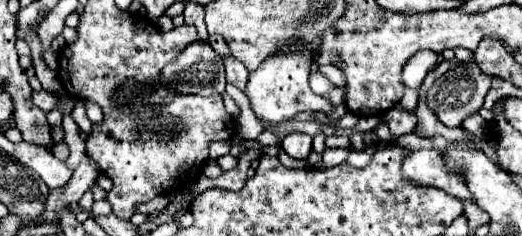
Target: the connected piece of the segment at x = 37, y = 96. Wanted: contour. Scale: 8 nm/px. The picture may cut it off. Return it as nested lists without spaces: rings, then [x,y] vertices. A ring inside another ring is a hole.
[[[33,91],[31,93],[31,99],[35,105],[39,105],[43,111],[51,111],[51,107],[55,107],[57,103],[57,97],[47,93],[47,91]]]

